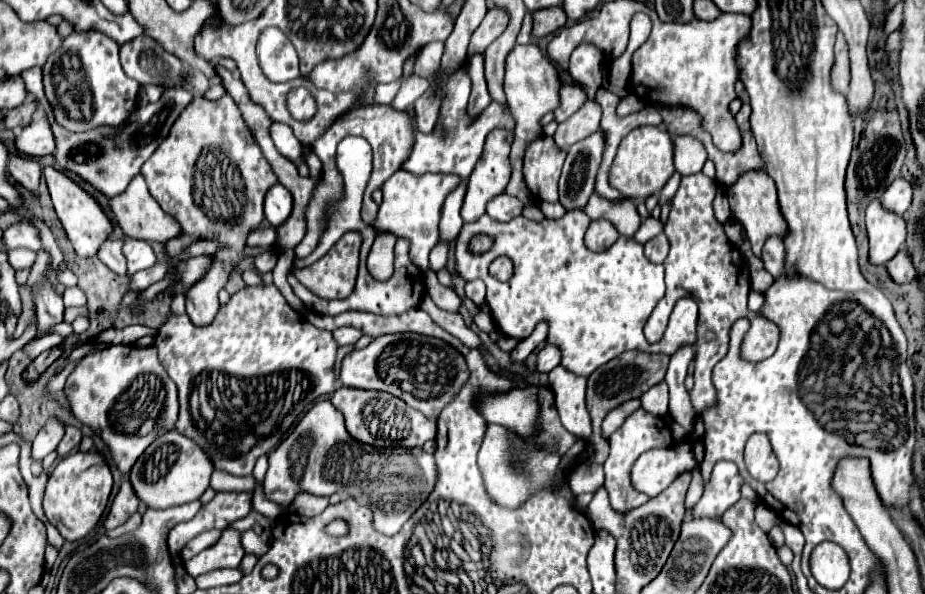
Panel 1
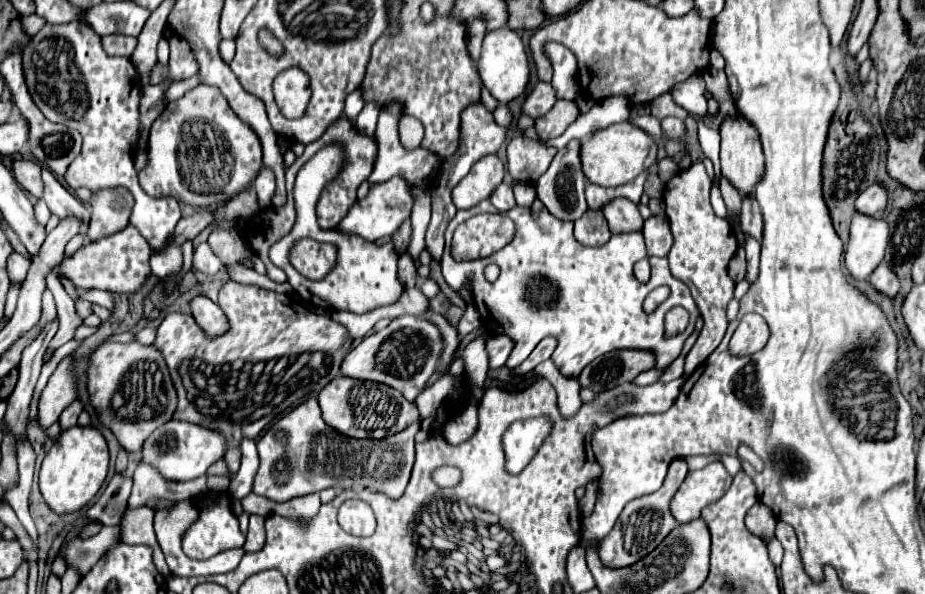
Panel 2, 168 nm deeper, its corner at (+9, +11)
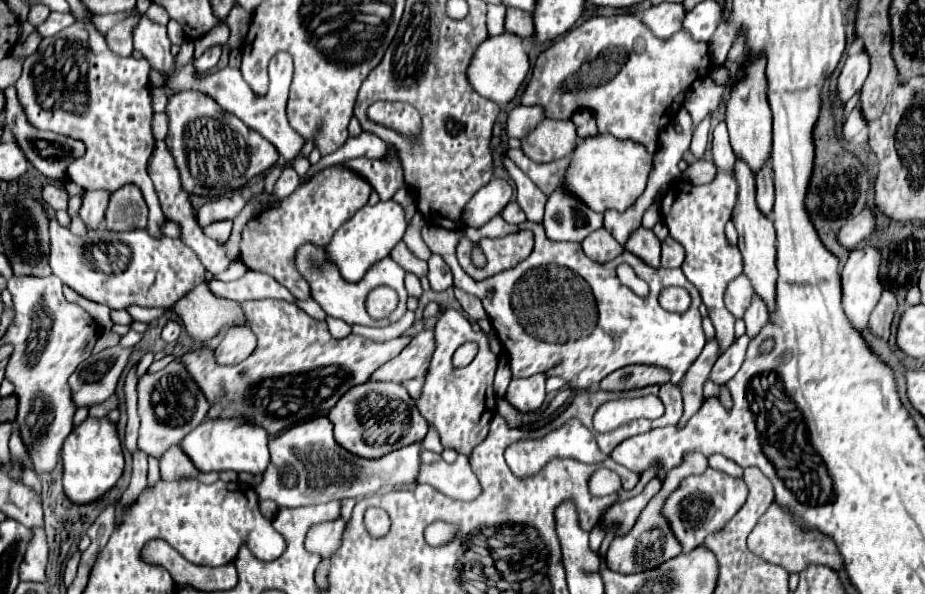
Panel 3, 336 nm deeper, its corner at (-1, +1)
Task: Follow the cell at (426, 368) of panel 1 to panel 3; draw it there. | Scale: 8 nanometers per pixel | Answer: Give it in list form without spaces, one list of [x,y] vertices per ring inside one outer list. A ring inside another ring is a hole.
[[[424,329],[418,333],[410,345],[382,369],[378,369],[372,379],[374,381],[392,381],[400,383],[412,399],[422,391],[422,379],[426,377],[426,367],[430,365],[430,355],[434,353],[434,331]]]

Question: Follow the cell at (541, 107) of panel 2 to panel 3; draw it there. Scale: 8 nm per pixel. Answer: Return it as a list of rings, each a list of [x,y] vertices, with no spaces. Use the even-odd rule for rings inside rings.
[[[514,107],[506,121],[506,135],[522,139],[542,121],[542,117],[540,107]]]

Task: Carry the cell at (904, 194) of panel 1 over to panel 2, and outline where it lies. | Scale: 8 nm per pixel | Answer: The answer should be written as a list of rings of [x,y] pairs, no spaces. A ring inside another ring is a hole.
[[[882,183],[870,185],[860,197],[856,199],[856,211],[868,213],[872,217],[880,217],[888,205],[888,191]]]

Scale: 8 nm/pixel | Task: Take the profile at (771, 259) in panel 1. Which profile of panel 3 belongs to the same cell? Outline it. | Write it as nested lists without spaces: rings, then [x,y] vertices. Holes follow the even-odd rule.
[[[768,161],[758,173],[756,173],[756,199],[758,199],[758,207],[764,215],[770,215],[772,205],[774,205],[774,183],[772,183],[774,171],[772,171],[772,163]]]

